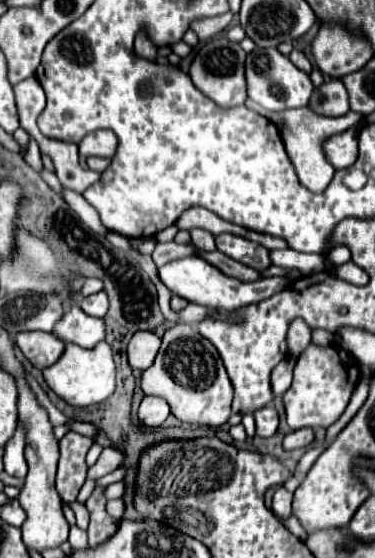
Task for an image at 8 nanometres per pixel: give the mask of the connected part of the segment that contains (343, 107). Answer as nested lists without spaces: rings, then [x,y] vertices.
[[[328,80],[314,90],[310,108],[322,116],[344,116],[350,110],[348,92],[342,80]]]

